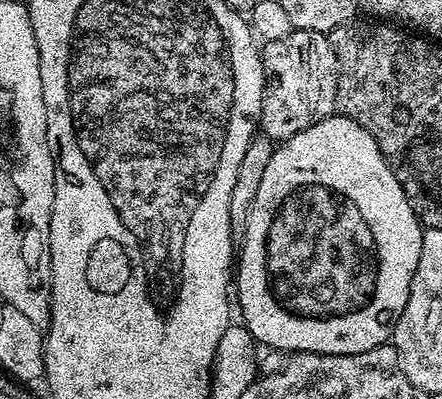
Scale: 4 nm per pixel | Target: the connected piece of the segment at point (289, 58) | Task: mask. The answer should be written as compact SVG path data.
M296 31L281 41L269 41L261 47L263 56L263 100L259 114L262 134L273 141L282 141L301 133L315 122L315 95L334 92L339 76L337 57L330 38L321 31Z

